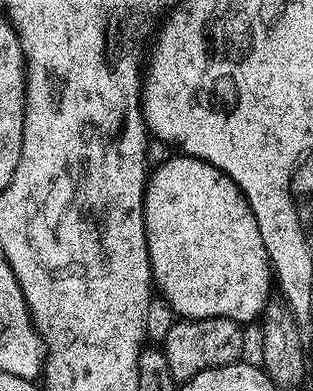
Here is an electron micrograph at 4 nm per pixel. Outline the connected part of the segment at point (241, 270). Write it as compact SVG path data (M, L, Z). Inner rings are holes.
M186 155L168 156L166 160L156 164L150 170L149 180L146 182L142 194L142 212L143 212L143 231L144 239L147 244L147 255L150 260L150 276L162 300L170 307L172 312L183 319L196 321L197 319L209 319L210 317L228 317L240 323L251 323L251 321L260 316L263 311L267 298L267 291L273 283L273 274L271 272L271 261L267 258L265 251L265 243L261 243L261 231L257 231L257 219L253 219L253 211L249 207L249 203L245 199L245 195L237 187L237 183L233 183L233 179L229 179L229 175L225 175L217 167L213 167L209 163L205 163L196 157L188 157Z

